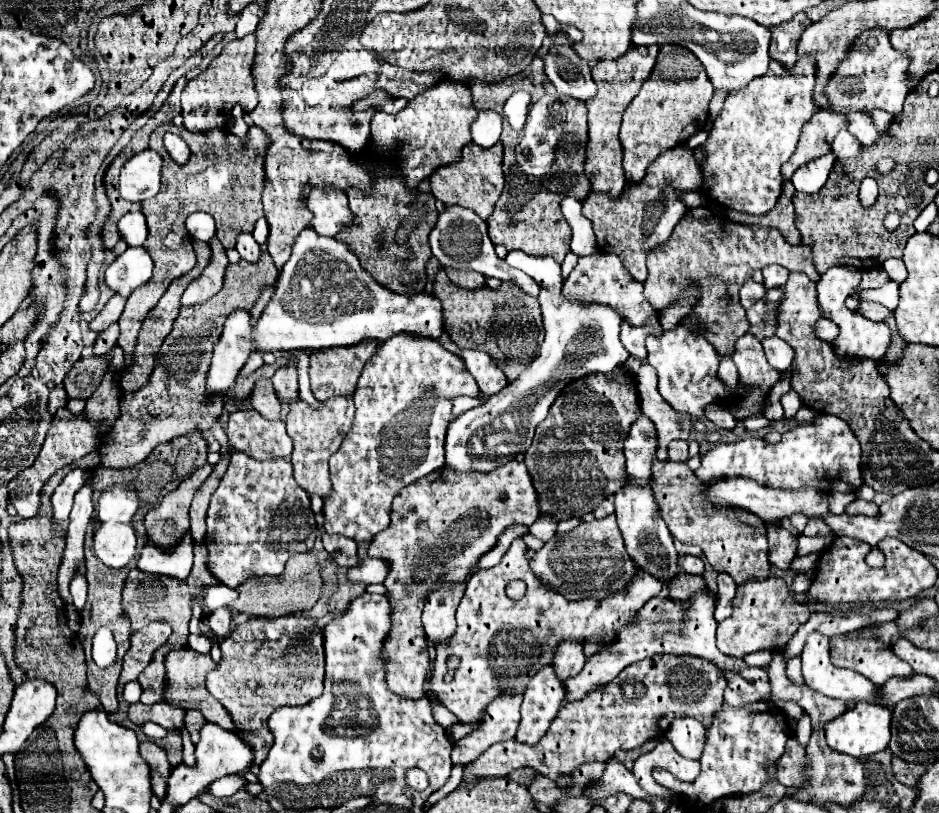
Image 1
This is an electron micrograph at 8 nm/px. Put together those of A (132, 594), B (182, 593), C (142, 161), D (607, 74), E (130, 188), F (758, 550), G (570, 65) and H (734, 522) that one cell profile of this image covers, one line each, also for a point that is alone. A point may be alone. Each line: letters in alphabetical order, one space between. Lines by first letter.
A B
C E
D
F H
G

